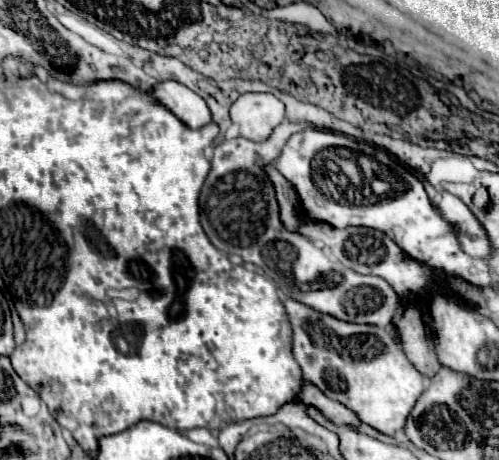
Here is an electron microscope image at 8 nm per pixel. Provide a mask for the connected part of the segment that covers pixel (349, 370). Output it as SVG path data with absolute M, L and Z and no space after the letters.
M283 297L283 305L289 313L293 327L293 357L303 371L303 379L319 387L329 399L335 399L355 411L359 419L385 435L395 435L403 429L409 411L413 409L417 397L423 393L423 375L407 361L401 345L393 341L393 333L375 325L359 325L349 321L339 321L327 313L319 313L309 305L303 305L291 297Z

